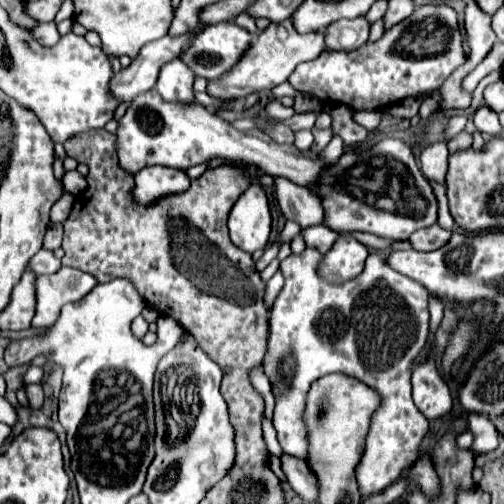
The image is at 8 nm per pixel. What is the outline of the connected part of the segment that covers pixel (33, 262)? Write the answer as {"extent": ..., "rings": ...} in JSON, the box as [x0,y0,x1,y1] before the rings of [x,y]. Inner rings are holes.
{"extent":[25,248,61,276],"rings":[[[41,248],[41,250],[37,252],[37,256],[33,256],[33,258],[29,260],[29,264],[27,264],[25,270],[33,272],[35,276],[43,276],[43,274],[53,274],[53,272],[57,272],[59,266],[61,266],[61,260],[57,260],[51,250]]]}

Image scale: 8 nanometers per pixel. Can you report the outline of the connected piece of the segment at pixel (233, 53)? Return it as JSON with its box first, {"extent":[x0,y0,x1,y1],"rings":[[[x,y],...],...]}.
{"extent":[181,22,251,80],"rings":[[[221,22],[221,24],[209,24],[203,28],[203,32],[193,40],[191,48],[181,56],[181,60],[195,72],[195,76],[203,76],[207,80],[219,80],[229,70],[237,66],[237,62],[243,58],[243,54],[251,46],[251,34],[241,28],[235,22]]]}

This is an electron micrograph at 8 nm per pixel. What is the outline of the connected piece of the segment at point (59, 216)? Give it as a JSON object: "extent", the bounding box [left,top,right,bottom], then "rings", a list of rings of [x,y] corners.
{"extent":[51,192,73,222],"rings":[[[65,192],[51,208],[51,222],[63,222],[67,220],[69,216],[69,210],[71,210],[71,204],[73,204],[73,196],[69,192]]]}

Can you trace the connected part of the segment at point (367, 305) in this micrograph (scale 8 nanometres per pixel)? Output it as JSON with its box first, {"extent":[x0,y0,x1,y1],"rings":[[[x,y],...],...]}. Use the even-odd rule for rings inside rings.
{"extent":[261,248,429,498],"rings":[[[305,248],[301,254],[289,256],[281,262],[285,286],[271,310],[269,342],[261,364],[263,372],[271,382],[271,392],[275,396],[273,426],[277,430],[281,448],[291,456],[303,458],[307,456],[307,430],[301,420],[301,412],[305,408],[305,394],[309,386],[321,376],[331,372],[343,372],[373,386],[381,394],[381,408],[373,414],[371,432],[367,436],[367,450],[363,454],[363,460],[359,462],[359,468],[355,470],[361,494],[363,498],[367,498],[371,494],[385,490],[393,480],[399,478],[403,468],[407,468],[417,458],[417,448],[429,428],[427,418],[419,412],[411,396],[411,362],[421,352],[429,334],[429,310],[427,310],[429,292],[415,280],[391,270],[385,264],[385,260],[375,252],[369,254],[365,270],[361,272],[361,276],[357,276],[357,280],[349,280],[349,284],[339,284],[333,288],[319,280],[315,272],[317,260],[321,260],[321,252]],[[287,356],[293,356],[295,360],[295,372],[291,380],[285,380],[279,372],[281,360],[285,360]]]}

